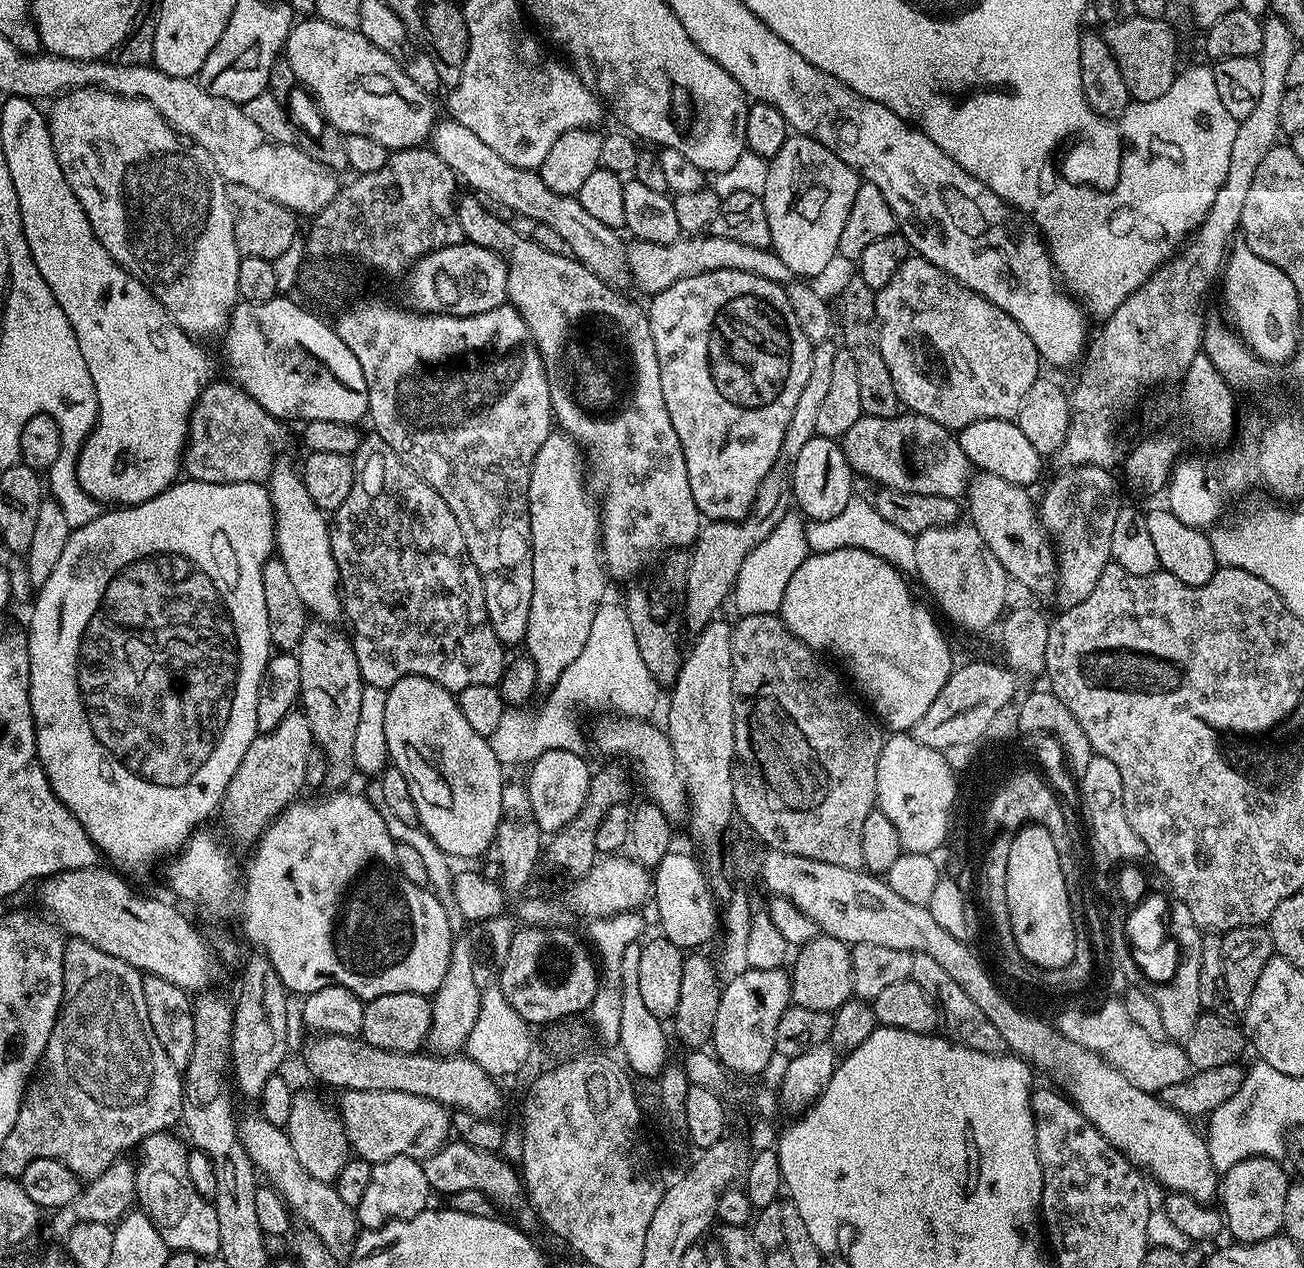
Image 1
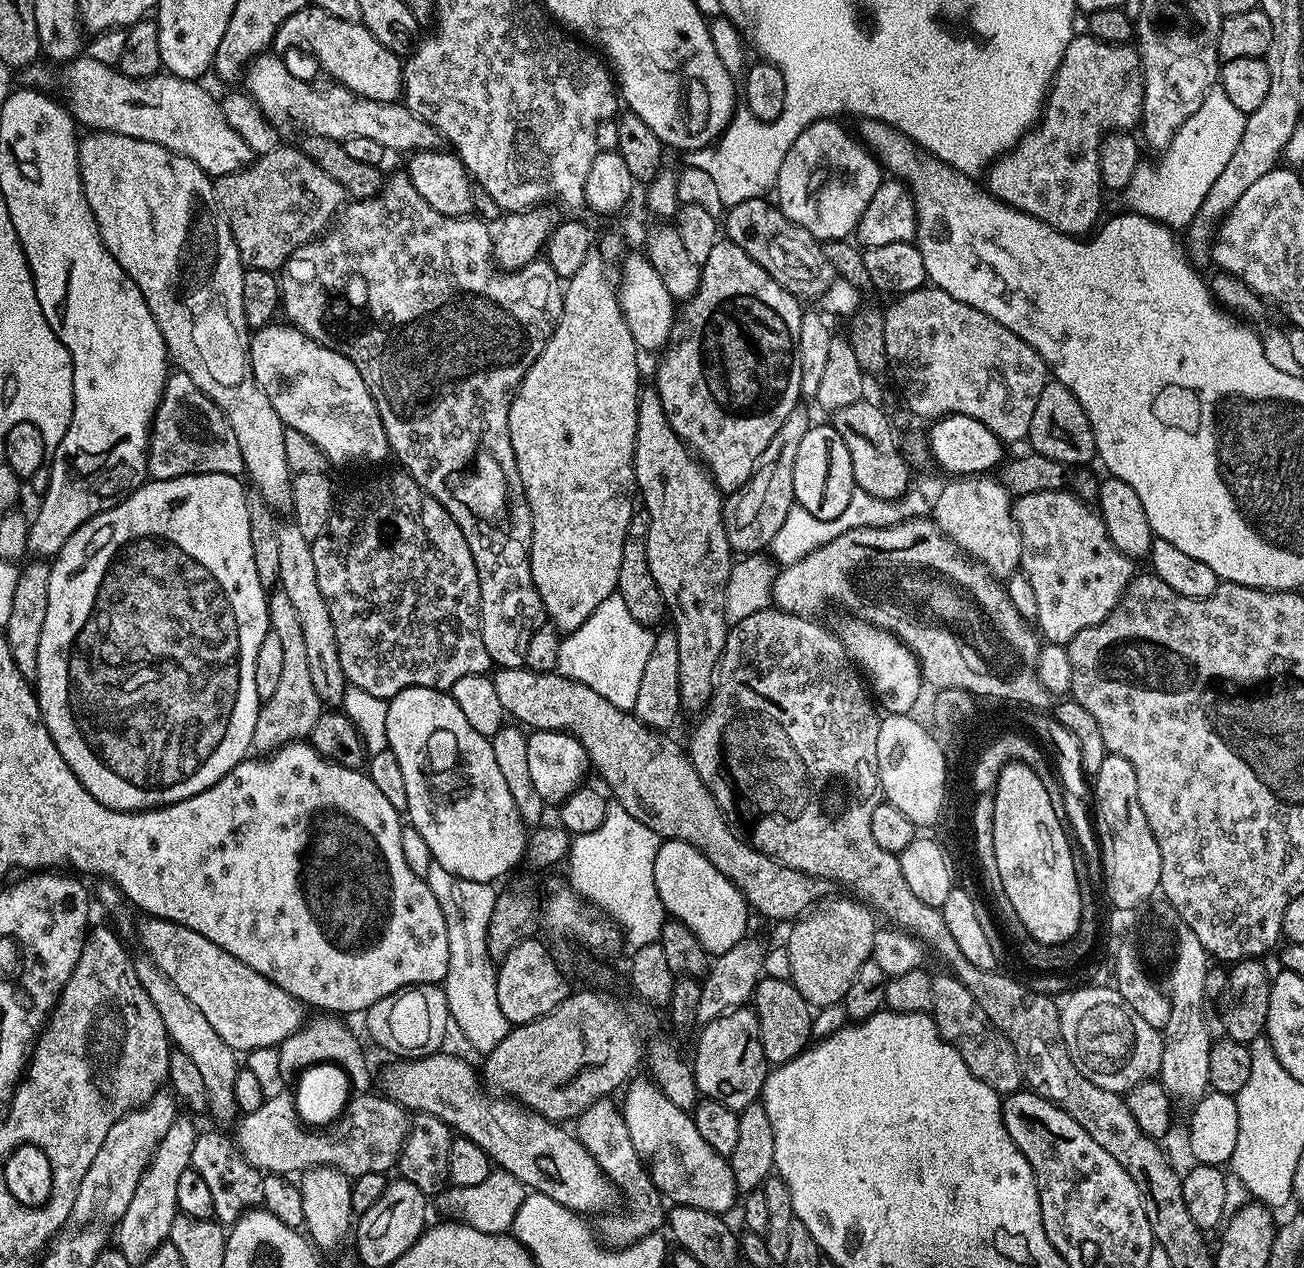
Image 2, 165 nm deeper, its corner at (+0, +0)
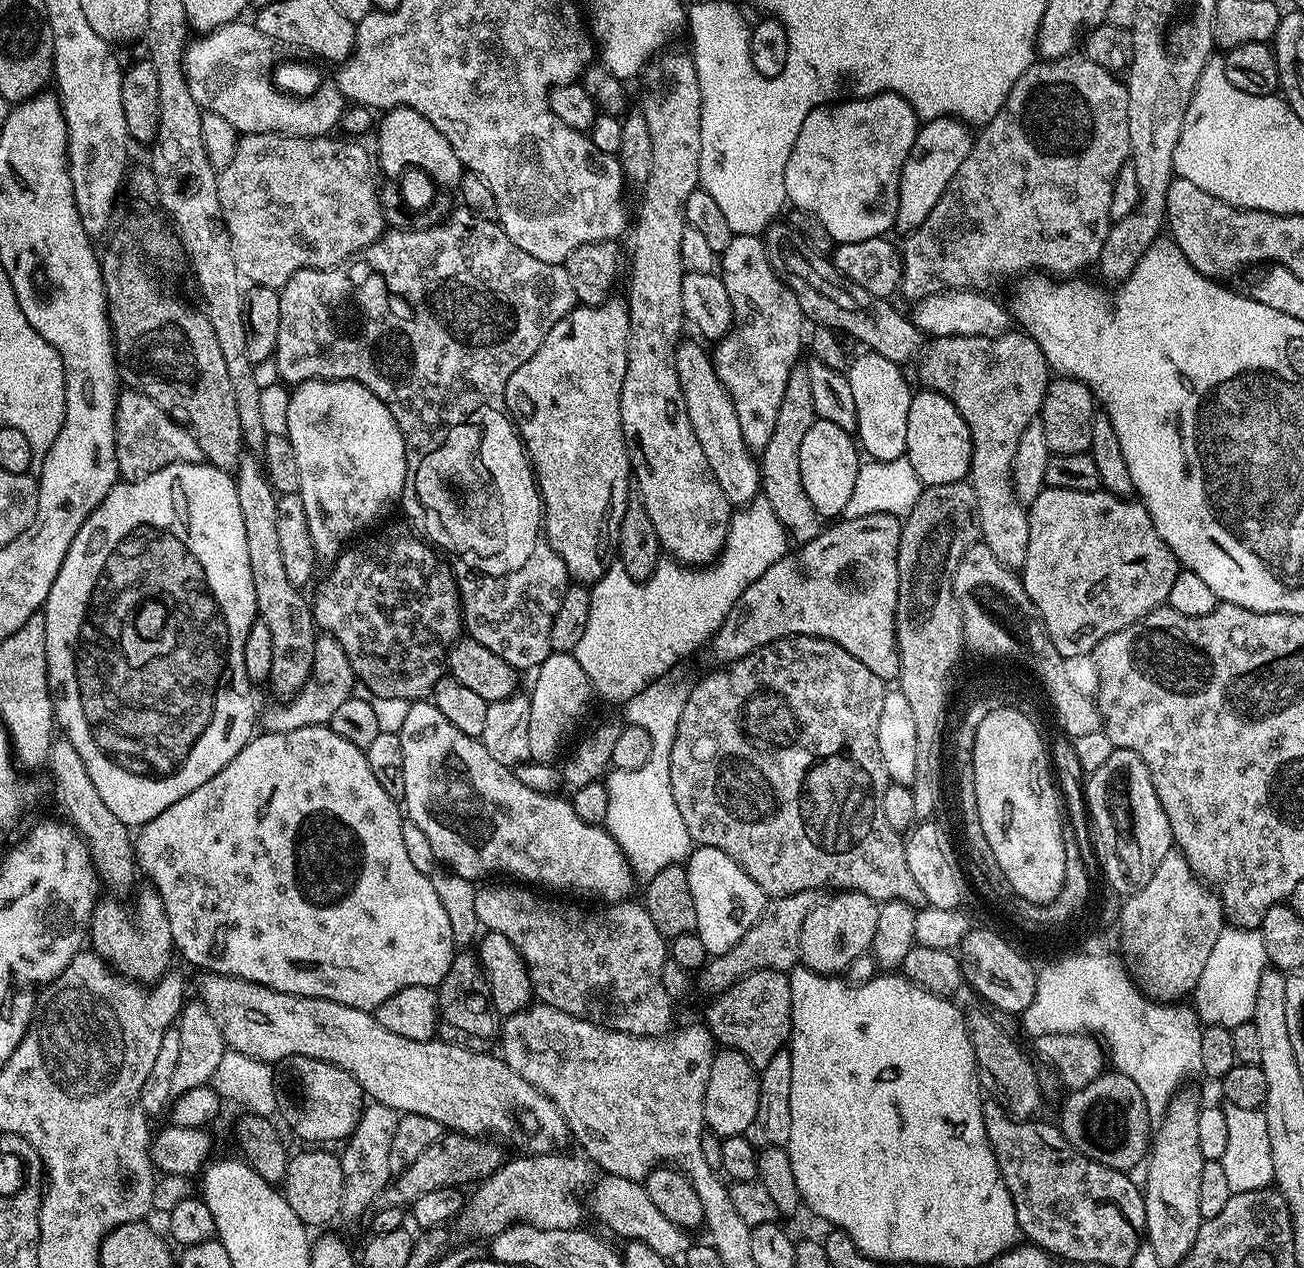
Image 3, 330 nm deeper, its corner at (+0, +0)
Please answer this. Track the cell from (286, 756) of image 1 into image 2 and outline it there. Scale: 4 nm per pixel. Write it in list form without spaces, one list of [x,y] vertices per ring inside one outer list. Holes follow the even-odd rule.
[[[276,590],[268,598],[268,626],[278,634],[282,645],[282,675],[274,694],[261,703],[258,710],[258,722],[254,722],[254,738],[252,739],[251,751],[256,754],[276,752],[283,744],[303,741],[314,730],[314,722],[318,722],[322,711],[322,701],[318,690],[314,690],[314,681],[310,678],[310,661],[306,655],[306,638],[302,638],[302,622],[298,622],[298,614],[294,611],[294,605],[290,598],[281,590]]]

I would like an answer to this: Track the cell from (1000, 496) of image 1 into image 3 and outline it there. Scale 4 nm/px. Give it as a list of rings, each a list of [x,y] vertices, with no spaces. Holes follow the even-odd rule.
[[[1045,488],[1040,491],[1038,498],[1030,501],[1030,507],[1027,509],[1028,525],[1030,526],[1030,542],[1026,550],[1026,562],[1022,569],[1022,579],[1024,589],[1030,598],[1030,602],[1036,608],[1044,628],[1048,631],[1048,636],[1054,642],[1054,646],[1060,651],[1061,657],[1065,656],[1086,656],[1091,653],[1094,642],[1109,636],[1111,632],[1122,630],[1134,622],[1138,622],[1148,612],[1153,612],[1156,608],[1161,607],[1167,601],[1170,594],[1170,586],[1174,584],[1174,578],[1182,571],[1182,565],[1176,556],[1162,542],[1158,530],[1154,530],[1154,522],[1150,514],[1145,510],[1143,503],[1135,502],[1112,496],[1103,490],[1094,492],[1083,492],[1082,490],[1062,490],[1061,488]]]

